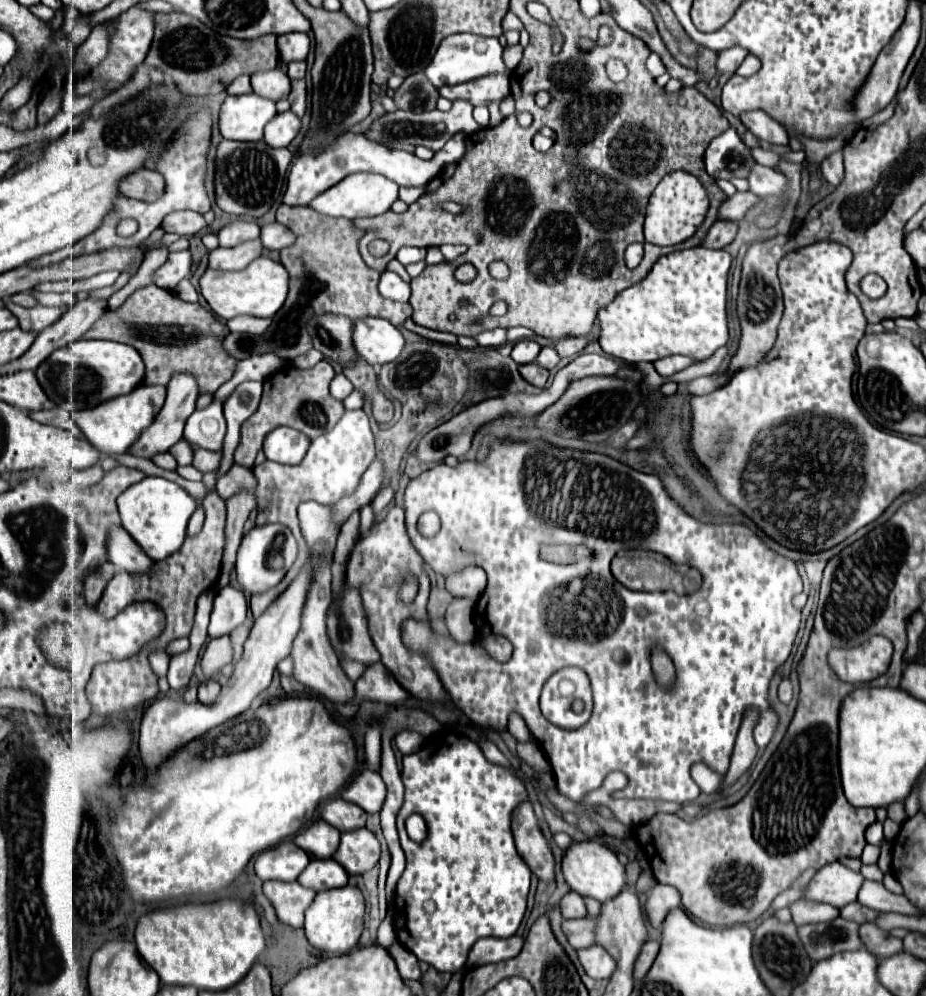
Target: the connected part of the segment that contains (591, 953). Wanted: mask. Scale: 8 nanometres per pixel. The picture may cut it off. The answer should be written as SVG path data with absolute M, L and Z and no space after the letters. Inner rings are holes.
M591 945L585 949L577 949L577 955L579 955L579 963L583 965L585 973L591 979L609 979L611 977L613 969L615 969L615 961L603 947Z

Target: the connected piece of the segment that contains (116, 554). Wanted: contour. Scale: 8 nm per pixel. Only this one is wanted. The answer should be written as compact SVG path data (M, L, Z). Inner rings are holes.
M117 529L109 539L109 561L123 571L131 573L143 573L151 563L155 563L151 557L145 555L145 551L127 535L125 529Z

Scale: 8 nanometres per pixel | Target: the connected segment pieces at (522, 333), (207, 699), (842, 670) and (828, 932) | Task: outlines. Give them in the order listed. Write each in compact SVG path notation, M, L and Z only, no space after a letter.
M513 327L513 329L507 329L507 339L517 343L521 339L527 339L527 337L537 337L531 329L523 329L523 327Z
M205 681L199 685L199 701L205 705L211 705L215 703L219 691L221 691L221 685L217 681Z
M877 635L859 647L833 648L833 651L829 652L828 663L843 681L863 683L883 675L889 667L891 655L891 641Z
M837 917L829 923L801 925L799 937L813 963L841 951L855 951L863 947L859 939L859 923L847 921L843 917Z

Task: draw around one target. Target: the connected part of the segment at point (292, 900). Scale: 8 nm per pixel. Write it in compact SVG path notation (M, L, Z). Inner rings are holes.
M265 881L263 893L273 903L281 923L289 927L303 927L303 913L311 905L315 891L295 881Z

